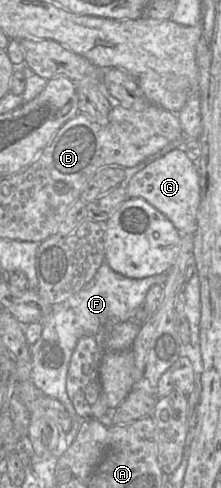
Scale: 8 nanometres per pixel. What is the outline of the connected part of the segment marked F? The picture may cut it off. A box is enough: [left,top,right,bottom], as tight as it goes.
[30,262,167,446]

